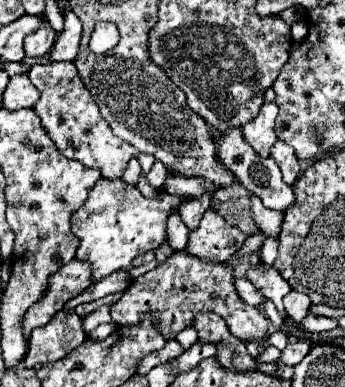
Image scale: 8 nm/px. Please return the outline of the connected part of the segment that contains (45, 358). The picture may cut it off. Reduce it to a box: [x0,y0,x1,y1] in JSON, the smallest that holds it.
[25,310,87,368]

